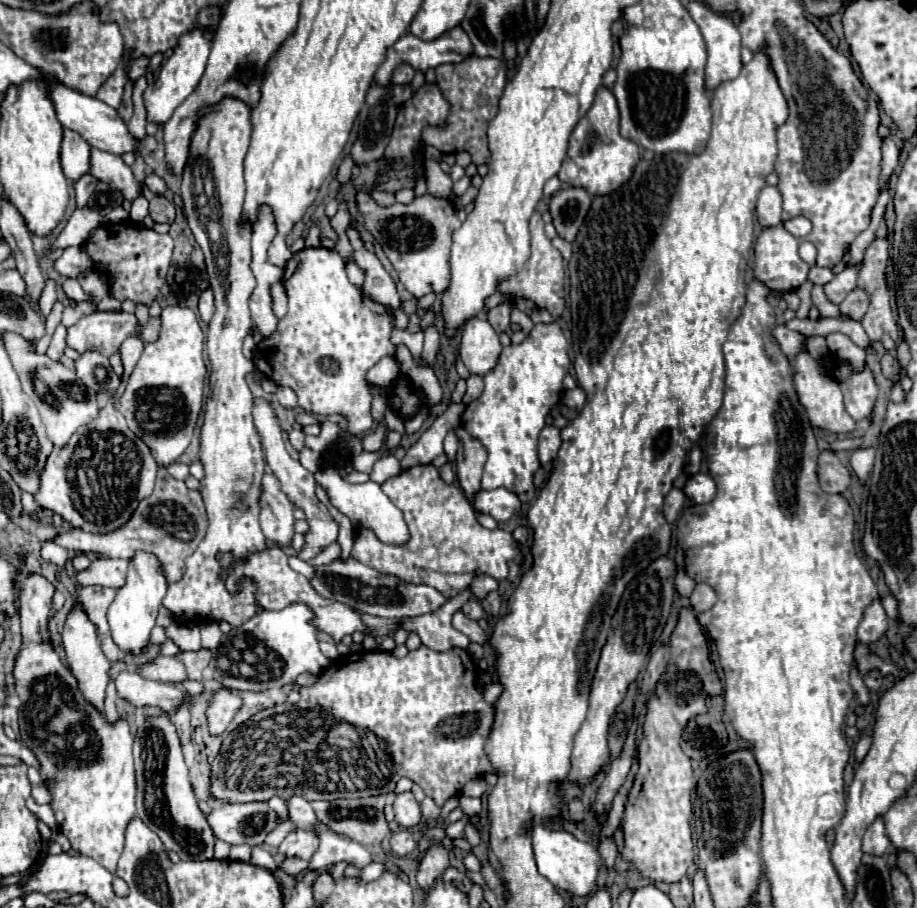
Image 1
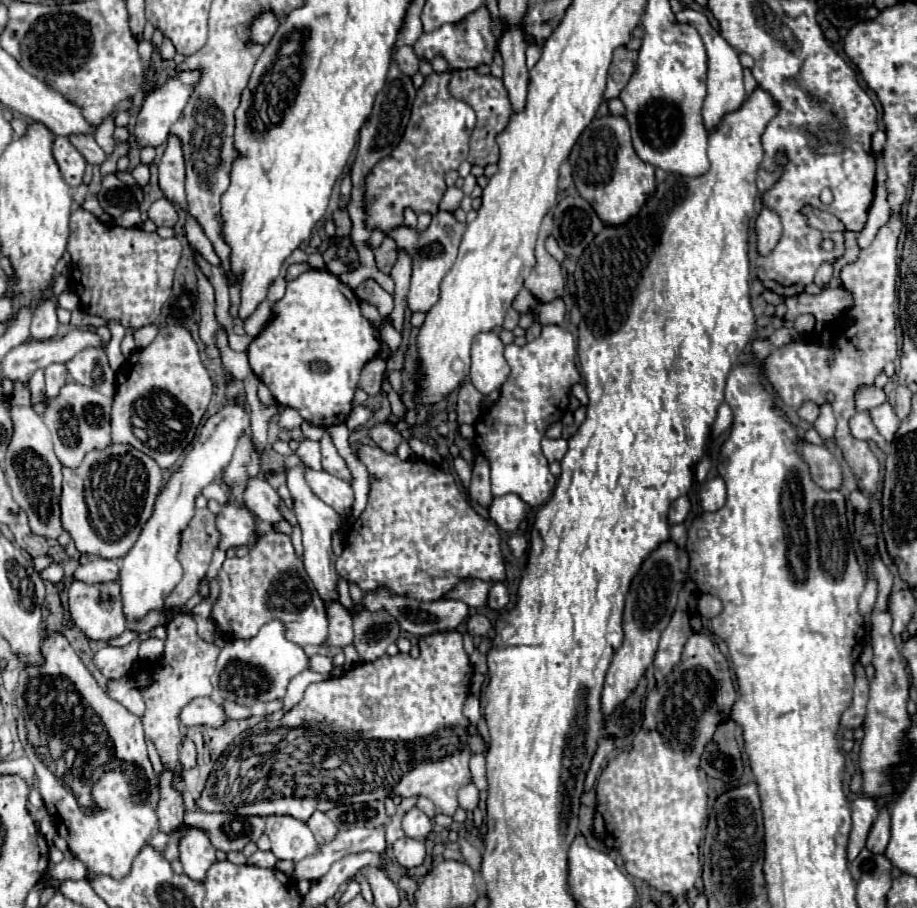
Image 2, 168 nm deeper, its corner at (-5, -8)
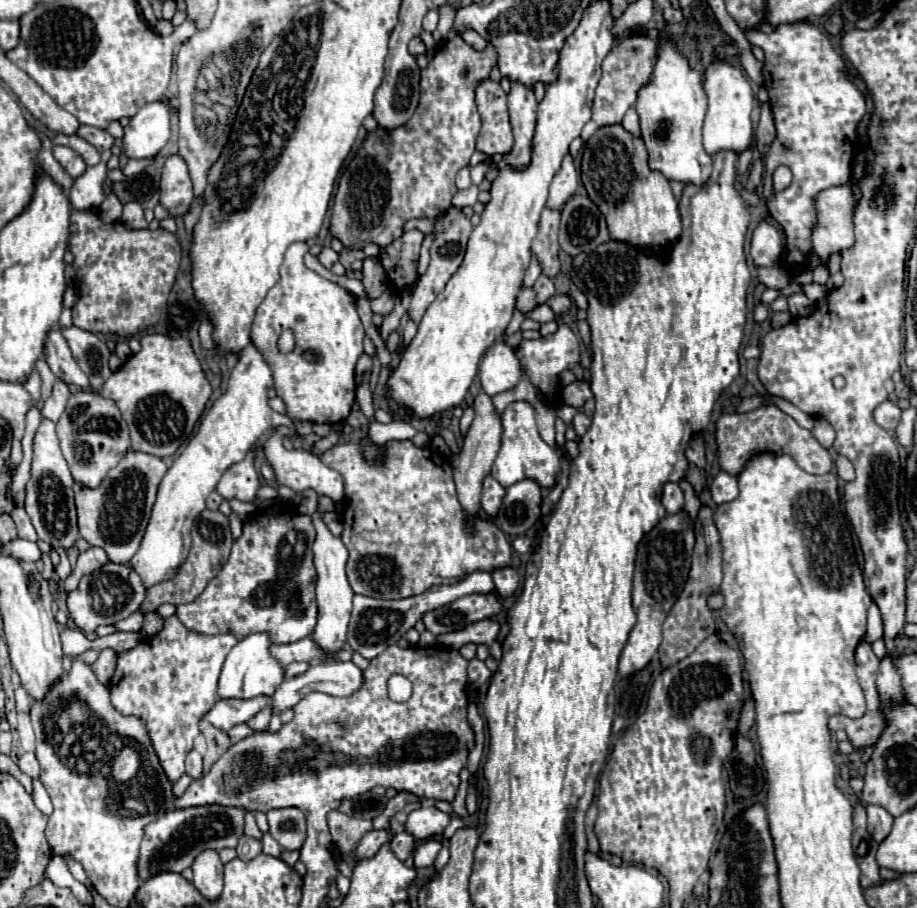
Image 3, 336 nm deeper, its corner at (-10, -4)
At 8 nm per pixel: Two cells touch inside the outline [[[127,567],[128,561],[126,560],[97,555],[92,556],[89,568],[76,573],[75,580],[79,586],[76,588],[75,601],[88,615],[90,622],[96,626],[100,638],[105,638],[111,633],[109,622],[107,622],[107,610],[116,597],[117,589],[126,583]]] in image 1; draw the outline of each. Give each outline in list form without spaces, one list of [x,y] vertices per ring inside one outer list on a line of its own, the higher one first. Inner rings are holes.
[[[102,555],[92,556],[89,568],[76,573],[79,585],[104,586],[119,589],[127,578],[128,561],[108,558]]]
[[[79,585],[76,588],[75,601],[88,615],[90,622],[96,626],[100,638],[105,638],[111,633],[107,622],[107,610],[116,597],[116,591],[114,588],[94,585]]]

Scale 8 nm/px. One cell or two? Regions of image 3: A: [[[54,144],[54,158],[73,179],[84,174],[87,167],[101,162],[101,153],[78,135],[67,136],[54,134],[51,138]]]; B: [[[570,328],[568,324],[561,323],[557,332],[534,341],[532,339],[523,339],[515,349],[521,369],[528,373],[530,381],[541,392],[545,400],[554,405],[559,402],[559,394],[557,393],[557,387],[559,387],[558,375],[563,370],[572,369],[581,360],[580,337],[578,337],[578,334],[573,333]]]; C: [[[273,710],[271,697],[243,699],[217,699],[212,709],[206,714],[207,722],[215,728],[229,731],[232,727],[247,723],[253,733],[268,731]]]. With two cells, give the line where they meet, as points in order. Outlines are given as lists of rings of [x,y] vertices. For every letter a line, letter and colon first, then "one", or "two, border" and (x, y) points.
A: two, border (54, 145), (63, 144), (71, 147), (87, 166)
B: one
C: two, border (270, 705), (260, 709), (246, 722)

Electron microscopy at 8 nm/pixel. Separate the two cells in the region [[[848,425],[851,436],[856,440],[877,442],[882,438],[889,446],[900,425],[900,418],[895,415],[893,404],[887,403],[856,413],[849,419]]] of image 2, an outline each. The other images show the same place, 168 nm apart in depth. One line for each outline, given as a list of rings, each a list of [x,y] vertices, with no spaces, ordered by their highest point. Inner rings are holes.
[[[887,403],[868,410],[871,421],[880,434],[880,437],[887,442],[887,446],[893,441],[897,427],[900,425],[900,418],[895,415],[893,404]]]
[[[868,411],[856,413],[849,419],[848,425],[851,436],[856,440],[877,442],[881,438],[873,421],[871,421]]]

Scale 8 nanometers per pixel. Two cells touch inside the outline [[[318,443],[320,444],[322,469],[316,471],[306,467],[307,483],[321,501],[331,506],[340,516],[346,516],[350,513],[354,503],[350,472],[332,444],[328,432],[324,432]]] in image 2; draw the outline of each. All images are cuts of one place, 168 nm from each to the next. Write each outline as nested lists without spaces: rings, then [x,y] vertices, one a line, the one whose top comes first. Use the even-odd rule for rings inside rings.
[[[324,432],[318,443],[320,444],[322,457],[322,470],[336,478],[345,480],[345,482],[350,482],[350,472],[347,465],[340,454],[337,453],[337,449],[335,449],[334,444],[332,444],[328,432]]]
[[[306,467],[305,476],[311,490],[321,501],[331,506],[340,516],[350,513],[354,503],[354,493],[350,482],[336,478],[322,469],[316,471],[310,470],[309,467]]]

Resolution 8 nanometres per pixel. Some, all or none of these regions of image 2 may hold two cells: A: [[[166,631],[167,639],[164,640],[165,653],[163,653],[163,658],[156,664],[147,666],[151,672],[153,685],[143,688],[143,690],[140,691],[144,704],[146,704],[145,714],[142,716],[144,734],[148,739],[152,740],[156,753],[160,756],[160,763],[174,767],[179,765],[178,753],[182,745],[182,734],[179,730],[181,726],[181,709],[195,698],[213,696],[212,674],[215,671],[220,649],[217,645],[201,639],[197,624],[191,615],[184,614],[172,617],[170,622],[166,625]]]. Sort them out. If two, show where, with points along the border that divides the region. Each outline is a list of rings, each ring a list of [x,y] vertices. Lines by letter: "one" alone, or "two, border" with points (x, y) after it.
A: one

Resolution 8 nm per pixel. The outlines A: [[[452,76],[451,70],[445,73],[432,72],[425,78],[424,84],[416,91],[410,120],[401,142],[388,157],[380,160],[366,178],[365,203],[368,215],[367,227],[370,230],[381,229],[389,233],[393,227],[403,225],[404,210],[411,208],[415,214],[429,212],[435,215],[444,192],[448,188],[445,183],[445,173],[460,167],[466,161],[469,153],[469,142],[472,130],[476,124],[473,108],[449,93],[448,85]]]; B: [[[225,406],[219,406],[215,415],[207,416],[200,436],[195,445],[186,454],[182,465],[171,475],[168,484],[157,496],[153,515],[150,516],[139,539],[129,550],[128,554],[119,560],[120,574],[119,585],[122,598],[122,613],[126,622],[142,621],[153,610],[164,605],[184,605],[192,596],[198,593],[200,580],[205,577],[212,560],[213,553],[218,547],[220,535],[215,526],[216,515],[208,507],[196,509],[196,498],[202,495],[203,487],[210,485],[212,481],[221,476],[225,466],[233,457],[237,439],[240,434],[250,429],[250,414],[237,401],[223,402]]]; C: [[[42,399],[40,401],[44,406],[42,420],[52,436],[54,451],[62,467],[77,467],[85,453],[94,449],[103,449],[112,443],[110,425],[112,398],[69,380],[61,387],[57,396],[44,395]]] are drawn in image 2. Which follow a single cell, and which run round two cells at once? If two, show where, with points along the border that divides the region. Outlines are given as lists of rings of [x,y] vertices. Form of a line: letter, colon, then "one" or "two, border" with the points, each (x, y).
A: one
B: two, border (197, 510), (179, 533), (177, 560), (182, 574), (165, 598), (164, 604)
C: one

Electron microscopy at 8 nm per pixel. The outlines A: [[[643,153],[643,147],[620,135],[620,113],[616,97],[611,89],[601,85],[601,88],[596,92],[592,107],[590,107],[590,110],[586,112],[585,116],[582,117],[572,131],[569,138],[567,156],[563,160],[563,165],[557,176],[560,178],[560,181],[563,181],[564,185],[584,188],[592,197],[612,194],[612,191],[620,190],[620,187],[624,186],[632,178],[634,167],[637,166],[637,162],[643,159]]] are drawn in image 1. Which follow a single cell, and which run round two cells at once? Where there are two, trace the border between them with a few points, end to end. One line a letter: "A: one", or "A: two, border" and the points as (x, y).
A: one

